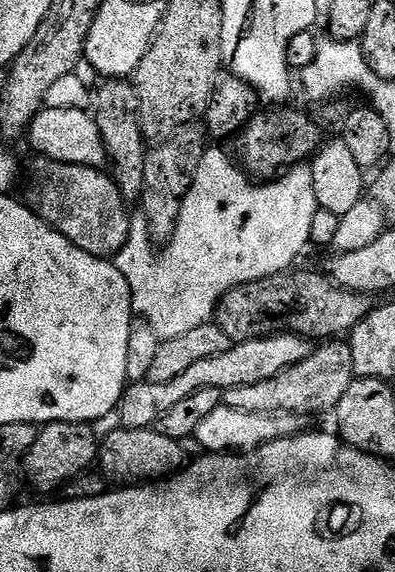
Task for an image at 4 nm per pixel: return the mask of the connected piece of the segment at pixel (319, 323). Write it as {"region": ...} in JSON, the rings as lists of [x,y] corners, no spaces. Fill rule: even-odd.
{"region":[[[286,272],[243,284],[221,297],[221,303],[215,311],[215,325],[233,344],[269,338],[290,328],[300,338],[310,340],[333,340],[348,335],[374,309],[374,299],[367,294],[352,294],[349,290],[342,290],[334,286],[332,281],[322,278],[317,274],[293,275],[293,272]]]}

